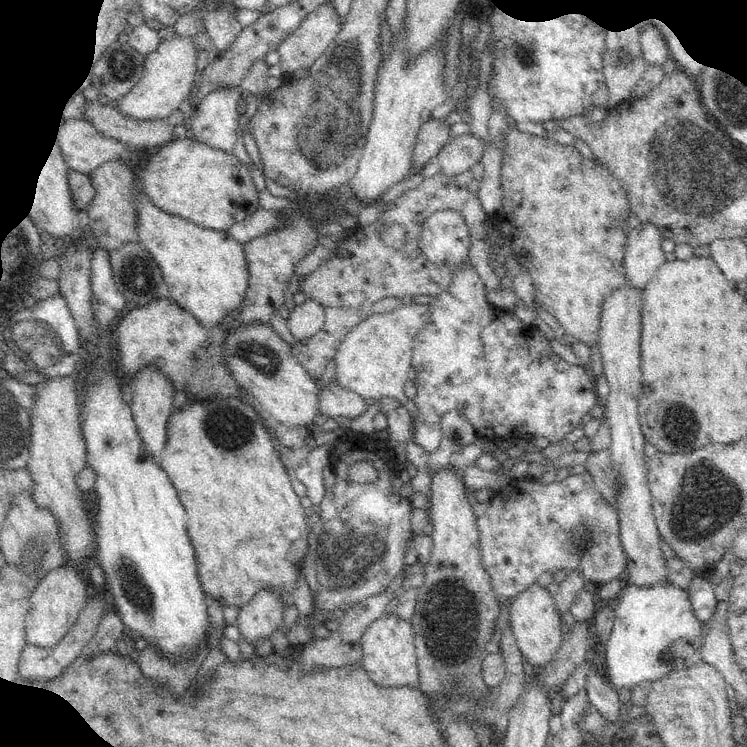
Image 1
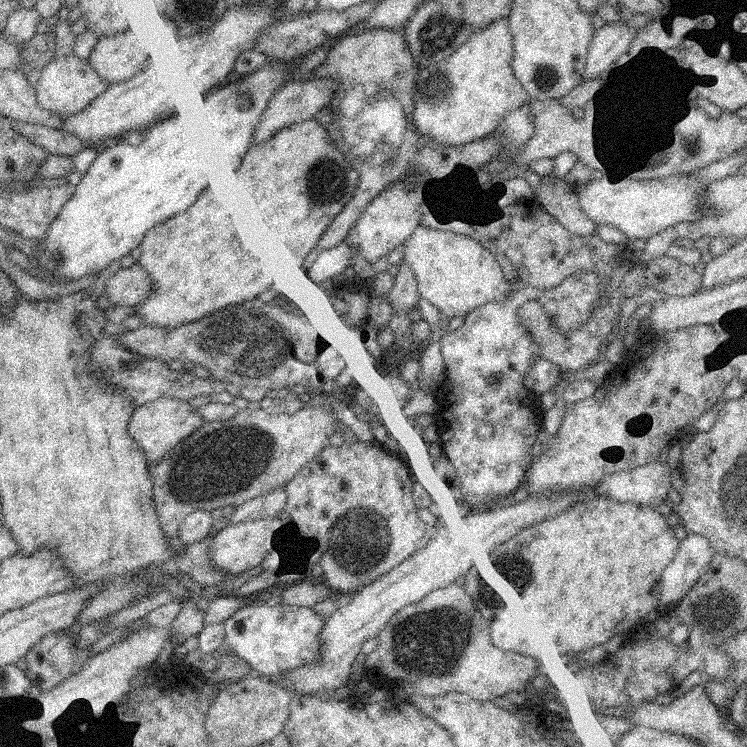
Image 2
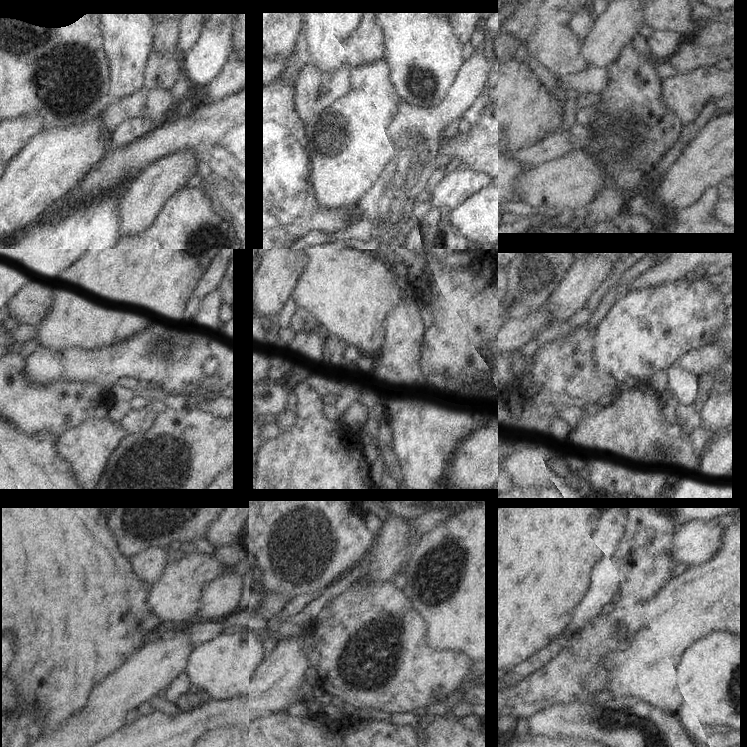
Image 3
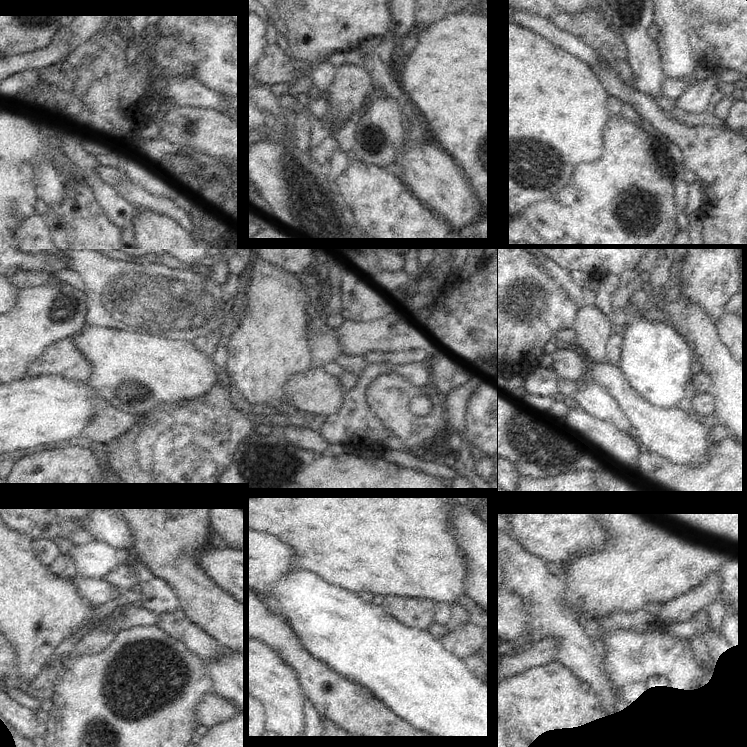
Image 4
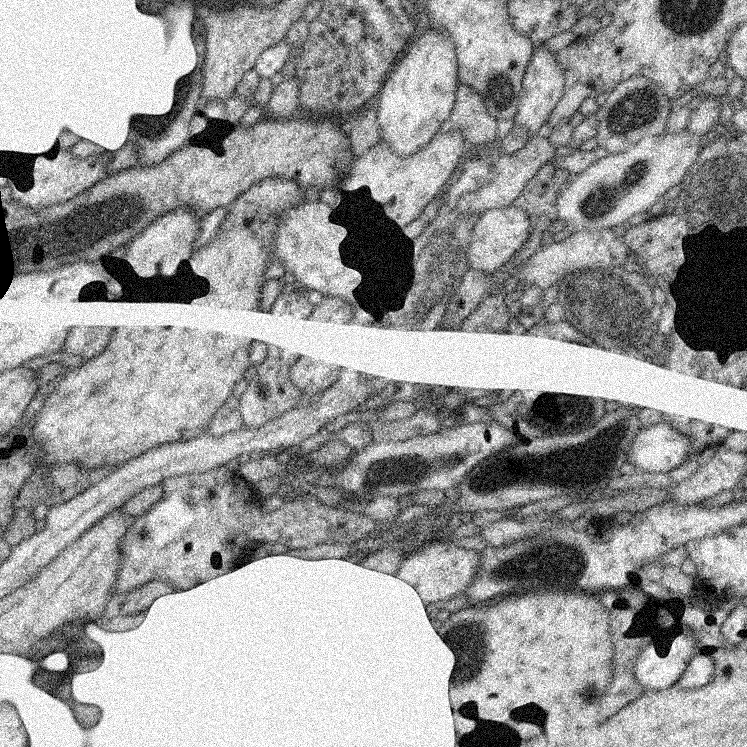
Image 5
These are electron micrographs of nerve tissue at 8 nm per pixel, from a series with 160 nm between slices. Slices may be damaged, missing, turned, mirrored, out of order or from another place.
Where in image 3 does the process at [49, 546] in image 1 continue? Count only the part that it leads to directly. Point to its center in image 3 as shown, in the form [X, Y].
[13, 134]

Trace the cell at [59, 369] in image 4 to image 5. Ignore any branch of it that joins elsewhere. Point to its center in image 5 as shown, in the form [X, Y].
[470, 117]

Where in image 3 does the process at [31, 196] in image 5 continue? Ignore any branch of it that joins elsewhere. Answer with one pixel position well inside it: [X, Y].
[51, 165]

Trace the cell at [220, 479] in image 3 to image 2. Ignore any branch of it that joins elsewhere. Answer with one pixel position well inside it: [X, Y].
[268, 506]

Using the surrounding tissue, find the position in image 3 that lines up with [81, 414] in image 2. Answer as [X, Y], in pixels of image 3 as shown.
[23, 434]

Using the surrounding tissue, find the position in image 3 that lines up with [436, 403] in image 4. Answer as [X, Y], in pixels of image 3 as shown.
[205, 378]

